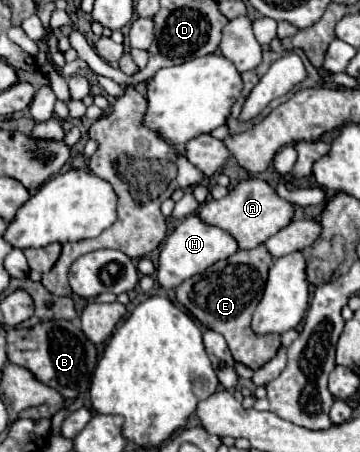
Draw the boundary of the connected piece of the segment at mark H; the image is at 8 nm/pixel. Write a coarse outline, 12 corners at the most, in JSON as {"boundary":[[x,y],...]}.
{"boundary":[[189,215],[163,243],[157,283],[177,289],[237,241]]}

